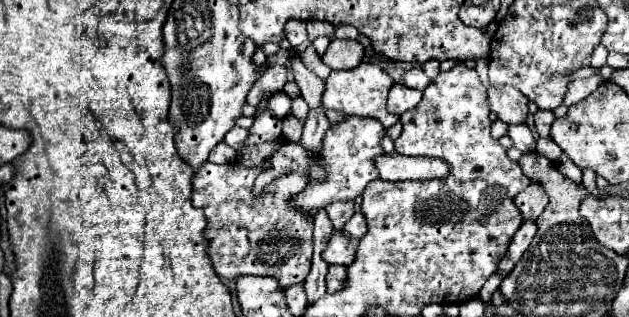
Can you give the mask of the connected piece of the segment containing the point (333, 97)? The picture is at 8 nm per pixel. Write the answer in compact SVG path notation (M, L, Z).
M363 62L361 66L357 66L353 70L335 70L325 80L323 106L341 110L347 116L369 116L369 118L379 120L385 128L389 128L395 122L399 122L399 116L389 114L387 108L385 108L387 92L389 92L391 86L393 86L391 76L383 68L379 68L375 64L369 64L369 62Z

